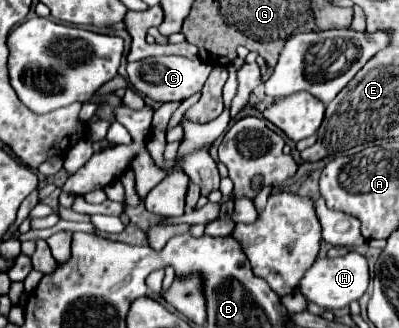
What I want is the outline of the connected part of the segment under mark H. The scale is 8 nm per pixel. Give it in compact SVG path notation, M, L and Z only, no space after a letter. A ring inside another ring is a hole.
M349 252L341 258L317 258L309 270L305 270L301 282L299 282L299 292L309 300L315 302L321 308L331 308L339 310L349 306L353 300L359 300L363 292L367 290L369 284L369 270L367 270L367 260L357 254Z

